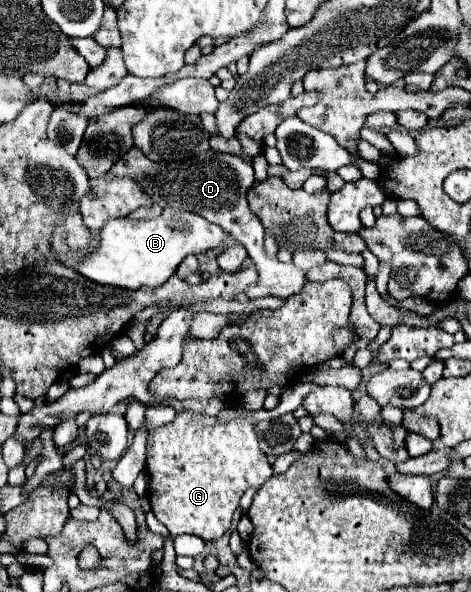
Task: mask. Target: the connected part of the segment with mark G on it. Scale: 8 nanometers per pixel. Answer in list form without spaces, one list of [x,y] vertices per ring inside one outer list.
[[[181,410],[171,424],[159,426],[147,448],[147,472],[151,476],[147,498],[155,518],[167,526],[171,536],[195,534],[203,540],[217,540],[231,526],[233,512],[245,490],[259,490],[271,476],[273,468],[259,448],[253,424],[245,418],[235,418],[231,424],[217,424],[217,418],[203,412]]]

